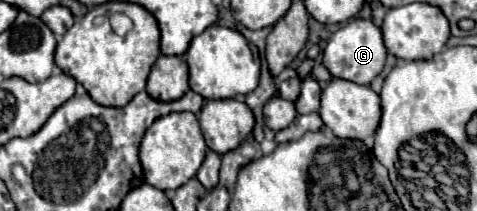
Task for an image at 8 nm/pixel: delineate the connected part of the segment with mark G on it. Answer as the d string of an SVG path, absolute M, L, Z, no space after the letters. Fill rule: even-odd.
M352 18L346 26L336 30L324 50L324 66L334 78L344 78L356 84L370 84L384 68L386 46L382 42L382 30L372 20Z

